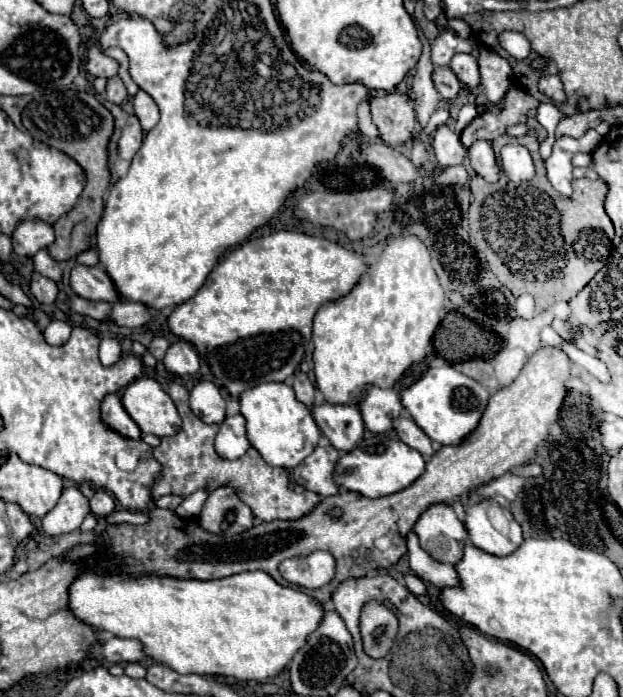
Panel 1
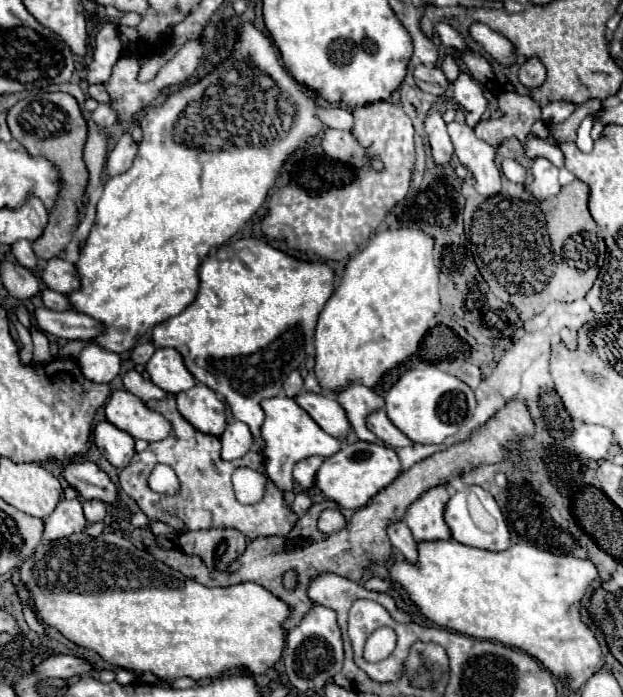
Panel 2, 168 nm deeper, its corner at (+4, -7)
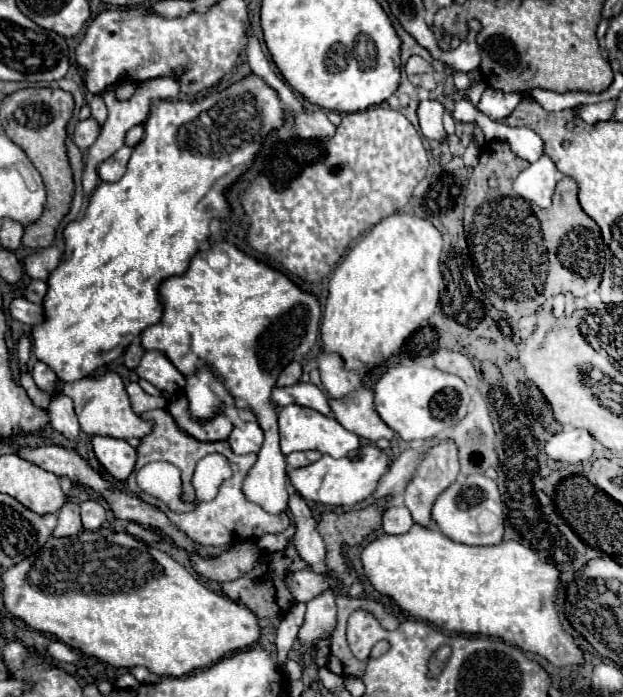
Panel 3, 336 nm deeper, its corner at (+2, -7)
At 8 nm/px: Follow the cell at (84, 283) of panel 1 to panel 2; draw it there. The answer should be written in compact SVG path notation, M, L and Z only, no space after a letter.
M53 257L47 261L45 269L41 269L41 279L49 289L63 293L63 295L79 289L79 275L73 263L61 257Z

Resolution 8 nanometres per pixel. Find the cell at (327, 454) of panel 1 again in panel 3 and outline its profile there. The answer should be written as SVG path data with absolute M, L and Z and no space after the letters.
M297 451L297 453L291 453L285 457L287 459L287 465L291 469L299 469L299 467L307 467L315 461L321 459L321 453L319 451Z

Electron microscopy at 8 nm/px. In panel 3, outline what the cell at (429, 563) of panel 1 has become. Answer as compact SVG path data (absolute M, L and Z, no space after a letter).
M391 505L383 515L383 531L389 535L403 535L413 527L411 513L405 505Z

